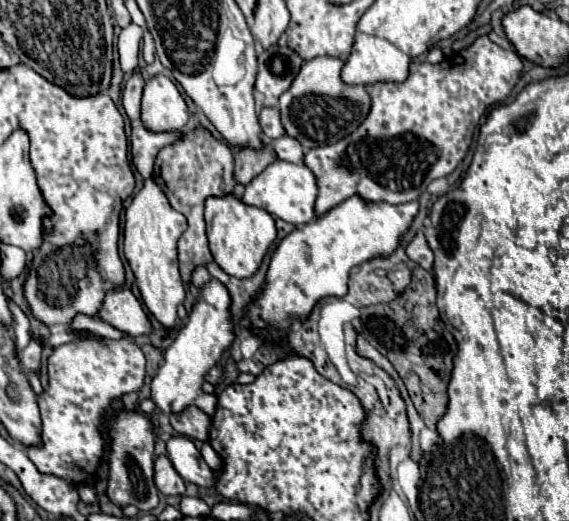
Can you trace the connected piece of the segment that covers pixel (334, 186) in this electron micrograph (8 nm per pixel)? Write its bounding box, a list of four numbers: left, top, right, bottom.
[305,37,523,217]

